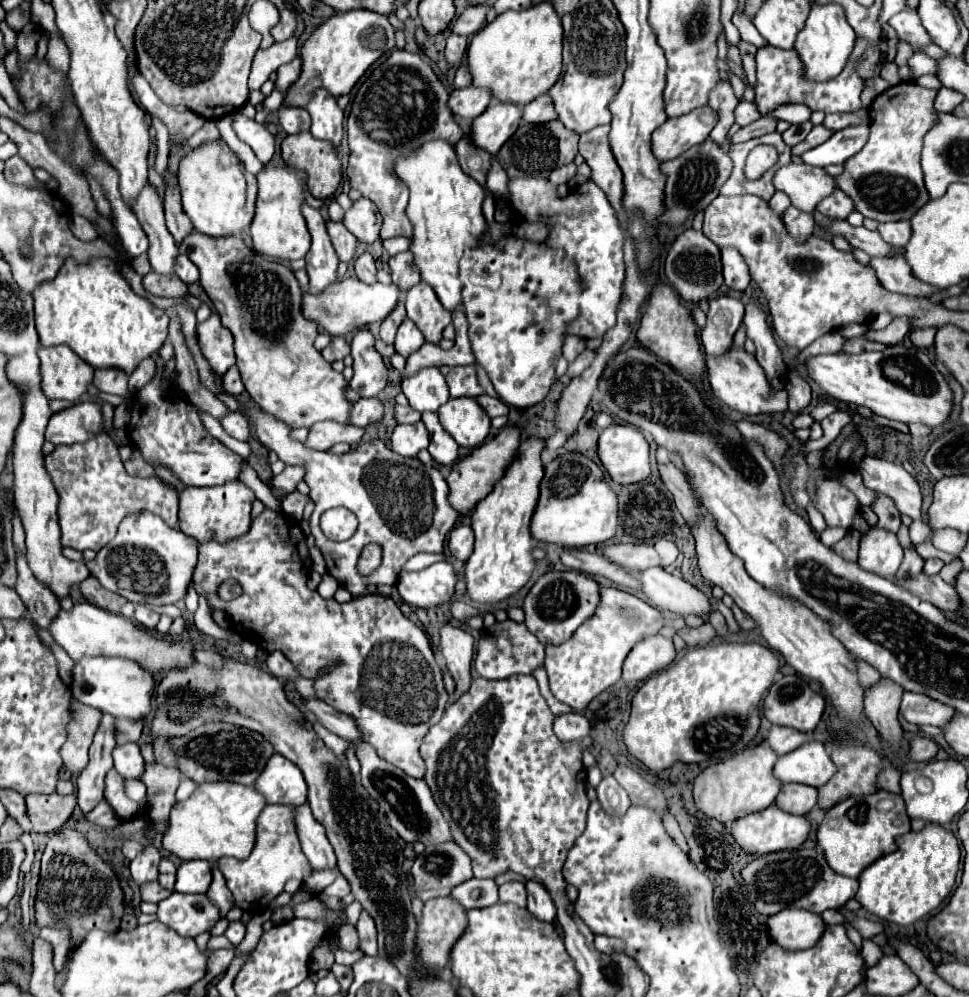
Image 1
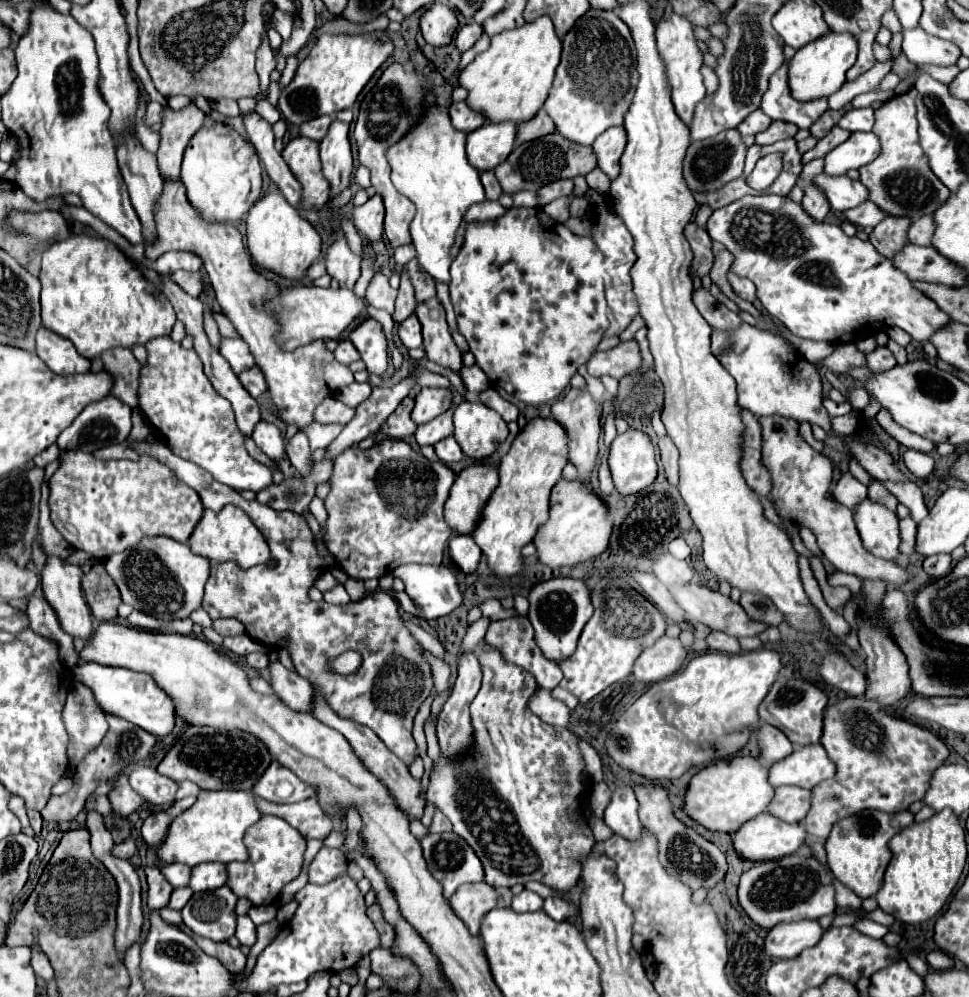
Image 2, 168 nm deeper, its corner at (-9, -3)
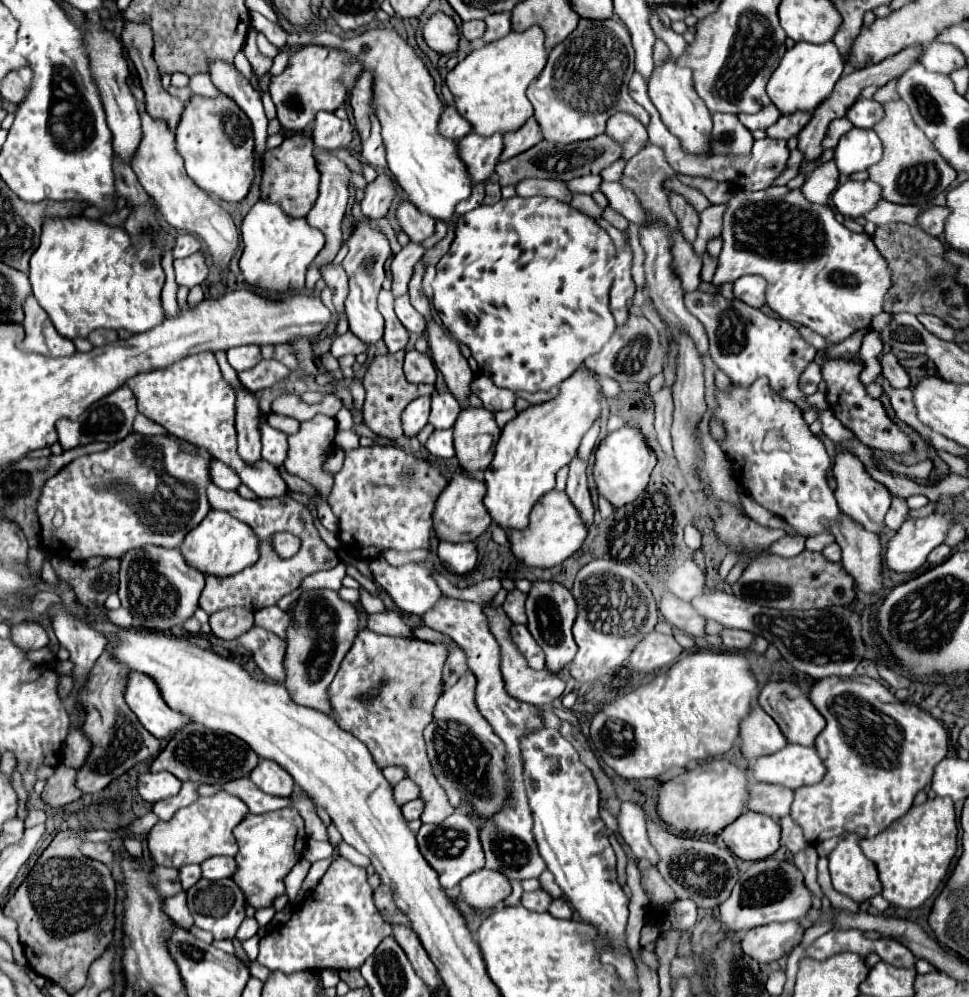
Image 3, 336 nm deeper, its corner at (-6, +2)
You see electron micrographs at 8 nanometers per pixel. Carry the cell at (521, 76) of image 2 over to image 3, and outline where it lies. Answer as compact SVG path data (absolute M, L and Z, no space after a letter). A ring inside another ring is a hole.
M531 26L525 32L511 32L497 42L473 50L447 74L445 84L455 98L457 112L463 118L469 118L475 134L489 136L495 132L513 132L533 116L533 106L525 96L525 90L545 68L547 52L543 40L545 34L537 26Z

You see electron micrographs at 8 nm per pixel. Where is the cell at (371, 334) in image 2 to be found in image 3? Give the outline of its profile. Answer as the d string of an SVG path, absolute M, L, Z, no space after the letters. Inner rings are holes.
M355 222L351 236L347 238L349 254L343 260L343 268L349 276L349 298L345 302L345 312L349 318L349 330L361 338L365 344L375 344L383 338L383 318L377 310L377 294L381 290L381 284L385 280L385 260L391 256L391 246L387 236L371 228L367 222Z

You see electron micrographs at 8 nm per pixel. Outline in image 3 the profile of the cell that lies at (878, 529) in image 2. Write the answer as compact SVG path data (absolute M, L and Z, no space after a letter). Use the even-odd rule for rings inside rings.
M845 450L843 452L835 452L835 456L833 456L833 478L837 482L835 498L839 502L839 508L847 516L851 516L859 524L863 524L865 530L871 530L871 532L879 534L883 530L883 526L885 526L883 518L885 518L885 514L887 514L889 506L891 506L891 492L883 484L875 482L869 476L869 472L865 470L863 462L855 454L845 452Z

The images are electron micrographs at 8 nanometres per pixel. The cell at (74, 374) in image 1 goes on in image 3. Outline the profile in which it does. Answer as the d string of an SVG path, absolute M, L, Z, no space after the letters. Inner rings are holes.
M29 296L25 300L23 306L25 312L25 340L21 344L21 348L25 352L35 352L35 354L43 354L43 356L69 356L75 352L73 342L69 342L69 338L61 338L61 334L57 334L55 326L49 322L49 314L45 314L45 310L41 310L39 302Z

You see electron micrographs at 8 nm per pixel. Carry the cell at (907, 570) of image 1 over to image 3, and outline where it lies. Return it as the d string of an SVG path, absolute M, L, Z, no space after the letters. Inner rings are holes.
M893 496L893 502L891 502L891 508L889 508L889 514L885 516L885 524L887 524L891 530L899 530L899 526L905 522L907 512L909 512L907 500L901 498L901 496Z

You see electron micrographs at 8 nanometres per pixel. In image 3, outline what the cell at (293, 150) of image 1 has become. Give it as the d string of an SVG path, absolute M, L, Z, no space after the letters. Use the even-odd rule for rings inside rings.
M295 134L285 138L281 146L263 154L263 178L261 178L261 200L273 202L293 218L305 218L313 208L319 194L319 170L313 158L313 140L309 136Z

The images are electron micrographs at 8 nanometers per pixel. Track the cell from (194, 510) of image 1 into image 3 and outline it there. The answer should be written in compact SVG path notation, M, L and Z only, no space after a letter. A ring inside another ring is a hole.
M211 510L205 520L201 522L201 526L193 528L185 540L179 546L185 562L189 562L189 566L193 566L195 570L201 570L201 574L205 576L233 576L237 572L241 572L243 568L251 566L257 562L259 554L257 554L257 538L253 534L253 530L249 530L249 526L245 522L239 522L237 518L233 518L227 512L221 510Z

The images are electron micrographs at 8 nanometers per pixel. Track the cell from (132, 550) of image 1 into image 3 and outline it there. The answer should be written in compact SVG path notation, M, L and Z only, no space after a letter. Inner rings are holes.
M145 546L129 550L121 558L119 578L121 606L131 612L133 626L149 630L173 630L183 626L183 622L195 614L201 590L205 588L205 576L189 568L177 548Z

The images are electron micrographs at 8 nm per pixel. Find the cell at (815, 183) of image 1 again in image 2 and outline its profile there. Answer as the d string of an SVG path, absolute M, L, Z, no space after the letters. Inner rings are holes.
M820 173L812 179L812 185L818 185L824 195L830 201L830 209L834 213L842 213L846 209L852 209L868 199L868 191L860 181L854 181L846 175L830 177L826 173Z

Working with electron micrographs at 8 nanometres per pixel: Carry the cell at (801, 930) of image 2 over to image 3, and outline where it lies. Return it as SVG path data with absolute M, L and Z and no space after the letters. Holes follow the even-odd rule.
M783 922L783 924L765 924L745 932L741 940L741 948L745 954L761 964L775 962L787 954L801 942L803 928L799 922Z

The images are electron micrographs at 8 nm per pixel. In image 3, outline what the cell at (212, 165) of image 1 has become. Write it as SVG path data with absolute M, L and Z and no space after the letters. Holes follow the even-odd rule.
M193 94L185 104L181 122L177 124L177 152L185 160L189 178L205 192L215 194L219 200L241 202L253 182L253 128L245 112L225 94L215 98Z

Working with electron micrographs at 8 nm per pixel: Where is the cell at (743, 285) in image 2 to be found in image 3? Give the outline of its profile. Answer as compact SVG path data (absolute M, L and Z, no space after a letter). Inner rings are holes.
M741 276L739 280L735 280L733 294L753 308L763 308L765 306L765 288L767 288L765 278Z

